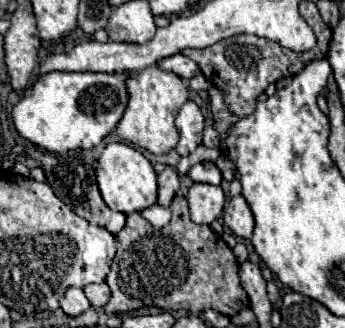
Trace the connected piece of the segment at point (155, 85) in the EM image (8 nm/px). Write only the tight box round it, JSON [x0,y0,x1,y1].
[116,66,188,154]

